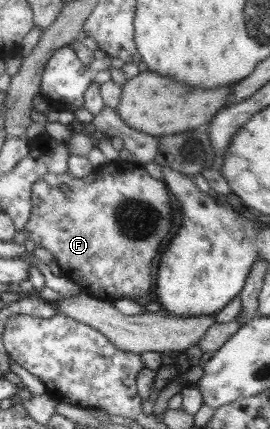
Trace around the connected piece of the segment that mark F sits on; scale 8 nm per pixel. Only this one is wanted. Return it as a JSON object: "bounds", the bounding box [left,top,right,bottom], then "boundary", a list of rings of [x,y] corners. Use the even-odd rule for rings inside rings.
{"bounds":[23,158,173,301],"boundary":[[[119,158],[93,168],[93,175],[96,176],[93,183],[85,183],[82,178],[74,177],[68,172],[62,175],[43,175],[33,185],[31,218],[25,224],[23,232],[35,245],[48,249],[60,265],[63,275],[81,287],[84,293],[103,301],[145,296],[151,289],[153,257],[159,253],[159,243],[167,239],[173,227],[169,190],[162,180],[148,175],[143,165]],[[61,184],[68,186],[73,193],[65,197],[60,192]]]}

